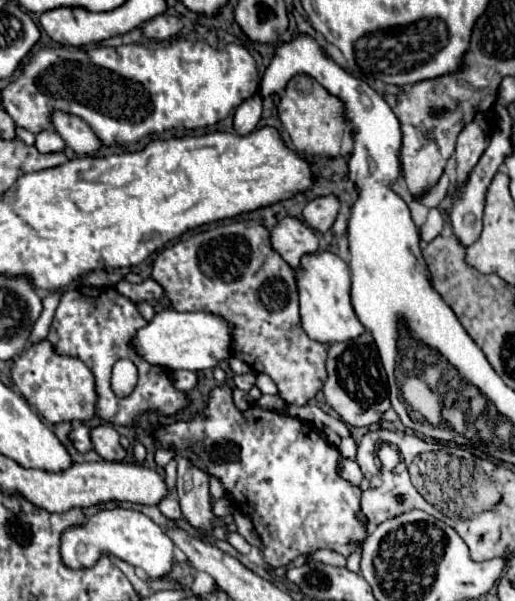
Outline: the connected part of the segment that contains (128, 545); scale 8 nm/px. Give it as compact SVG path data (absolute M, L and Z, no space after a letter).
M105 508L61 534L61 560L67 568L91 568L101 556L115 556L131 566L143 568L149 578L163 578L173 566L173 542L145 514L131 508Z

